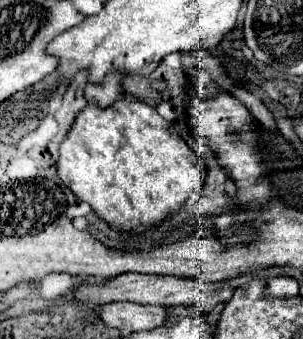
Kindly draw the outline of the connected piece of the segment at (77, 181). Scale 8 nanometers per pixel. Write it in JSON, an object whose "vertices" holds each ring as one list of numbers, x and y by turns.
{"vertices":[[116,100,114,104,100,108,98,104,88,104,74,120,64,142,60,144,60,158,56,162,60,180,84,202,88,202,98,216,102,216,110,226,122,232,142,232,168,214,176,212,182,202,200,188,206,178,206,166,196,156,196,152,176,134,174,126,164,120,158,110,142,100]]}

